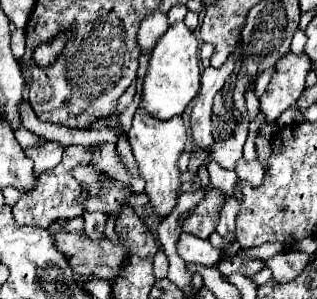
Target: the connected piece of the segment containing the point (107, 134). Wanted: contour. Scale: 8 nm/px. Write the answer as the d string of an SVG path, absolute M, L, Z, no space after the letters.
M21 102L21 120L27 130L31 130L37 136L43 136L47 140L59 142L63 148L69 146L91 146L97 142L111 142L117 144L117 132L115 130L79 130L79 128L67 128L51 122L37 120L35 112L27 102Z

